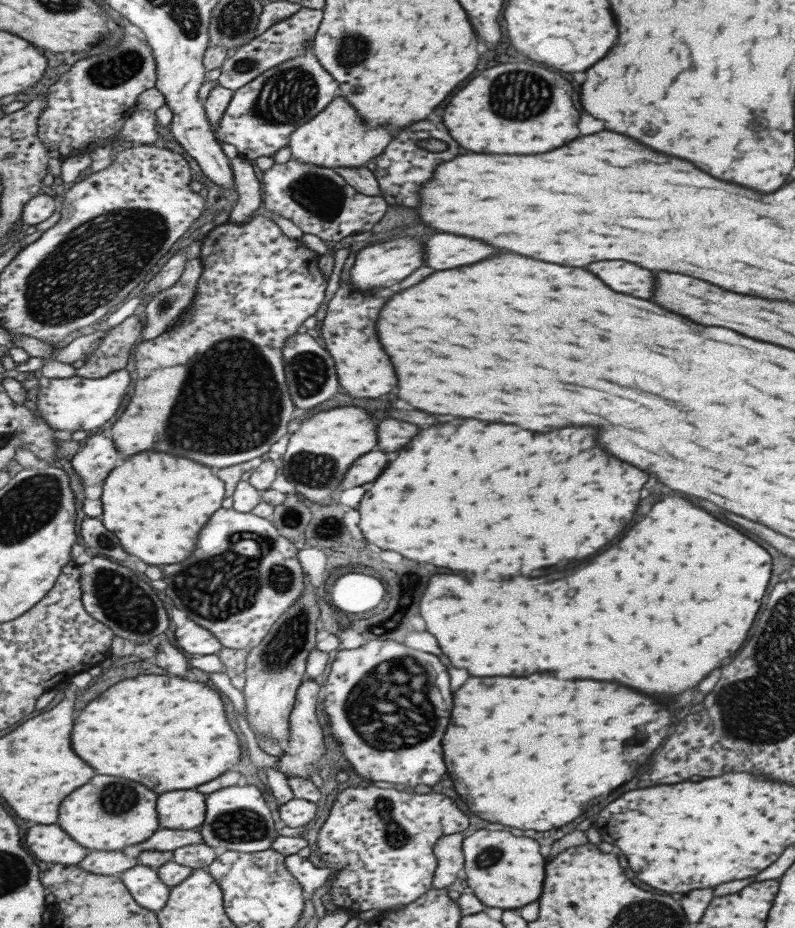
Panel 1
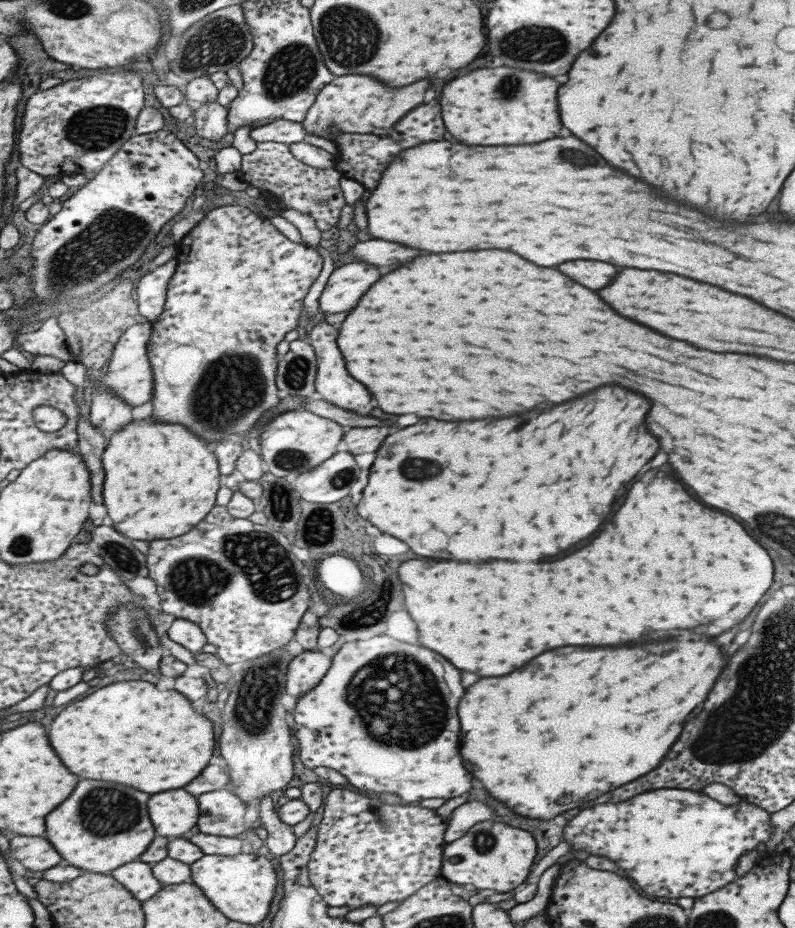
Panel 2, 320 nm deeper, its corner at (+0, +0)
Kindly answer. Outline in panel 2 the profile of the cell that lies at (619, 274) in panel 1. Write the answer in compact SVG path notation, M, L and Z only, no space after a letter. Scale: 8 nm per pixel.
M569 260L565 264L559 264L557 270L589 290L603 288L617 272L615 266L603 264L597 260Z

